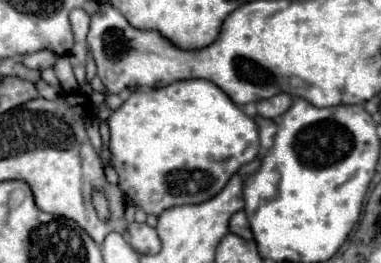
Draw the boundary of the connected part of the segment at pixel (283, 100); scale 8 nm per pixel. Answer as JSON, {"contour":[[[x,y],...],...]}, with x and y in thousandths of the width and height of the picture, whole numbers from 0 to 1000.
{"contour":[[[722,361],[711,376],[690,376],[680,392],[669,392],[675,407],[675,430],[685,445],[701,445],[701,452],[732,452],[769,392],[769,369],[764,361]]]}

